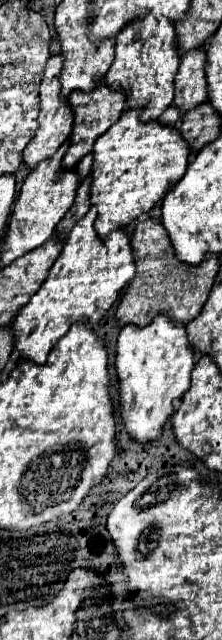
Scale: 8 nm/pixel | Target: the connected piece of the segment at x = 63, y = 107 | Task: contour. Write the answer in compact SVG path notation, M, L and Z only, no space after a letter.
M54 55L48 59L46 71L44 71L44 79L40 83L40 113L38 113L38 129L34 139L26 145L24 149L24 163L34 169L40 161L52 157L58 147L70 137L70 129L72 129L72 121L74 115L70 113L70 105L68 101L64 101L60 97L60 69L62 69L62 55Z

